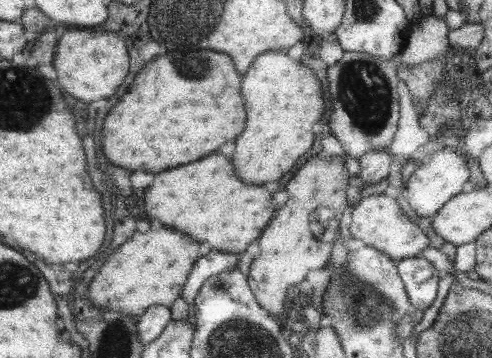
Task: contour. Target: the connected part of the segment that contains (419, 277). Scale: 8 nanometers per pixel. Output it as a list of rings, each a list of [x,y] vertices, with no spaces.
[[[422,256],[400,260],[397,265],[399,277],[407,297],[415,309],[426,309],[436,295],[436,271]]]

